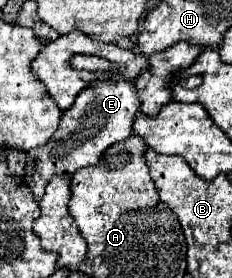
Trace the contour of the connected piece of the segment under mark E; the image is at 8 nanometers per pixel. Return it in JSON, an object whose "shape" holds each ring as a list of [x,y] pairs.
{"shape":[[[118,78],[118,80],[98,80],[92,86],[84,88],[74,104],[62,112],[60,126],[46,142],[46,146],[38,146],[28,150],[26,158],[26,174],[24,180],[34,192],[34,198],[40,200],[44,196],[44,188],[54,174],[72,176],[76,170],[84,166],[98,164],[102,152],[114,142],[126,140],[132,134],[134,116],[140,110],[140,98],[134,80]]]}

